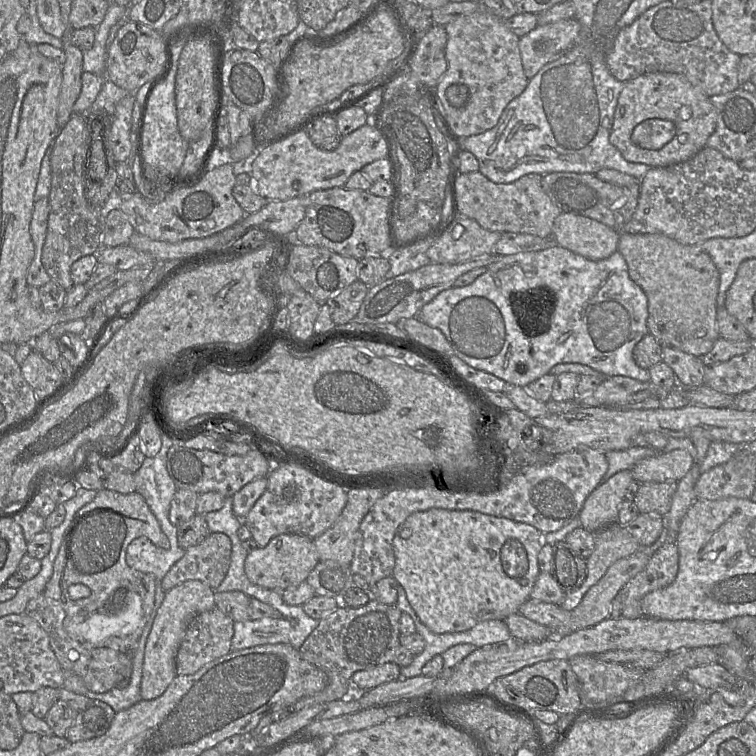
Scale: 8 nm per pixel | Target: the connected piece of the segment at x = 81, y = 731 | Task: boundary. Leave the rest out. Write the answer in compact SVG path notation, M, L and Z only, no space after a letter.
M90 700L84 709L78 711L64 737L70 743L100 737L108 731L115 714L113 708L105 702Z

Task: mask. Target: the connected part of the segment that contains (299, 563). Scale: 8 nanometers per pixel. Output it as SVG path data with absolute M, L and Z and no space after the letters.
M280 534L273 537L265 547L258 547L247 554L244 570L248 579L261 587L283 591L307 579L319 561L313 539L300 534Z

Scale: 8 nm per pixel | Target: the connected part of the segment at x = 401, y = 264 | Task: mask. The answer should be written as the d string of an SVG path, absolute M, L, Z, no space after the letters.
M427 238L405 248L390 249L387 253L390 269L386 273L385 279L394 278L431 263L427 256L427 250L433 241L433 238Z

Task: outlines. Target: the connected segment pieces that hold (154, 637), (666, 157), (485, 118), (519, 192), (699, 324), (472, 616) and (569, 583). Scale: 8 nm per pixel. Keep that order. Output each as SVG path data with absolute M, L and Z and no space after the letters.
M188 580L166 592L157 611L152 629L145 644L141 697L152 700L161 696L177 676L176 655L189 622L199 613L215 606L214 589L199 580Z
M645 73L624 83L614 111L609 141L627 161L665 167L686 161L707 146L716 123L717 111L710 97L683 75Z
M488 8L461 16L444 28L447 33L447 70L435 87L435 96L451 131L463 141L465 137L481 134L495 127L505 107L525 90L529 79L523 70L520 38L506 26L504 20L491 13Z
M480 171L460 173L456 180L459 212L489 231L551 237L554 220L561 214L561 210L545 193L541 180L542 175L529 173L512 183L496 184Z
M621 232L619 237L618 251L622 254L622 256L624 257L627 263L628 274L630 278L642 288L642 290L647 296L647 302L648 302L647 327L648 327L649 333L652 334L656 338L656 340L659 342L659 344L662 346L675 347L677 349L680 349L686 353L689 353L695 356L702 356L706 354L707 352L709 352L712 349L716 340L720 337L718 333L718 329L717 329L717 324L716 324L716 315L717 315L716 299L718 295L720 280L719 280L718 269L713 263L710 256L704 252L700 252L698 250L698 247L681 244L677 242L676 240L659 233L632 234L632 233Z
M432 508L427 511L412 513L397 528L392 541L395 556L392 576L403 587L407 600L417 617L431 632L435 634L464 632L482 621L504 620L507 616L518 613L519 607L530 598L530 592L540 573L537 556L545 544L544 534L525 523L470 510Z
M565 541L552 545L552 550L551 575L565 594L577 590L586 578L586 559L579 556Z

